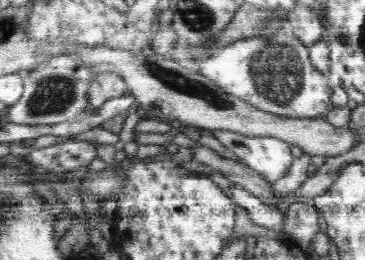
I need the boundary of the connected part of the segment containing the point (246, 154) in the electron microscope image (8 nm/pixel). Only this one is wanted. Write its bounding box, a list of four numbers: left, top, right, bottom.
[211,130,294,183]

